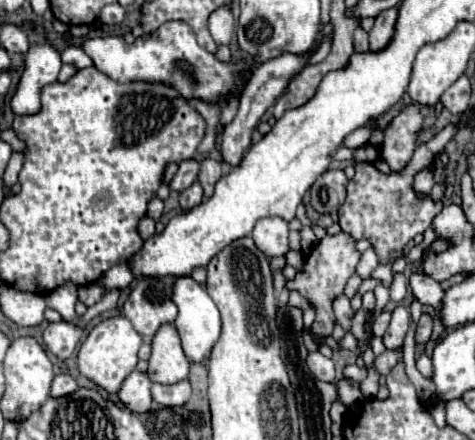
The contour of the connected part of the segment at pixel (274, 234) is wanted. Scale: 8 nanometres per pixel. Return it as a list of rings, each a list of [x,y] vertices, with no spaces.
[[[278,217],[260,219],[256,223],[254,231],[252,231],[252,239],[256,241],[258,249],[268,257],[286,255],[286,251],[288,251],[288,235],[290,235],[288,221],[278,219]]]

